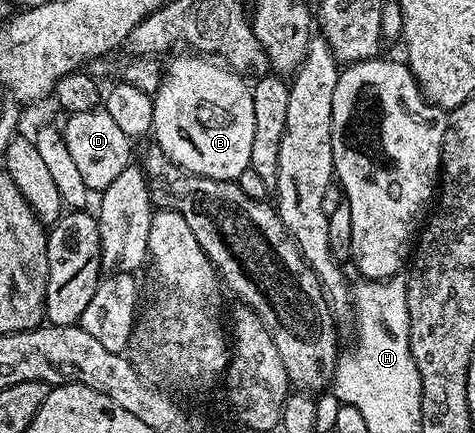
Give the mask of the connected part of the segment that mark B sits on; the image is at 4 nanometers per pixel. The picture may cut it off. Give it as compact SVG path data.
M192 51L182 52L182 57L168 58L169 66L163 69L163 80L153 99L152 136L157 136L156 148L174 161L186 173L203 175L220 181L236 181L249 168L251 142L255 139L255 103L250 82L240 73L209 55Z

